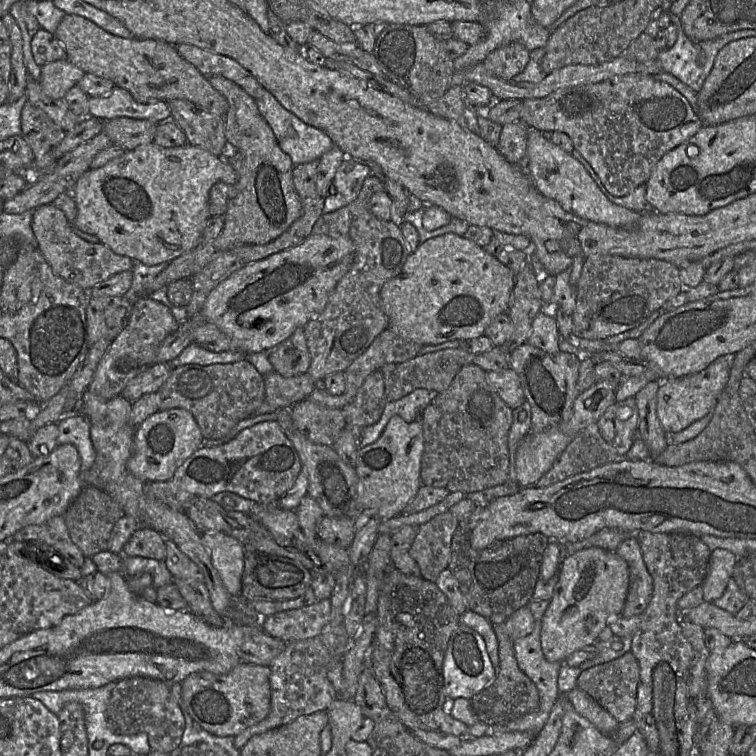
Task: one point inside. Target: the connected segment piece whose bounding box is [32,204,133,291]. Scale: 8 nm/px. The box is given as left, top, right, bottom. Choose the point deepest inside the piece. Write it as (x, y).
(77, 261)

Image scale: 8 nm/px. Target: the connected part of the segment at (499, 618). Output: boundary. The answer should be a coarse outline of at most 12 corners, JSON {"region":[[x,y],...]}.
{"region":[[485,509],[459,520],[448,569],[468,610],[493,625],[532,600],[550,540],[474,549]]}

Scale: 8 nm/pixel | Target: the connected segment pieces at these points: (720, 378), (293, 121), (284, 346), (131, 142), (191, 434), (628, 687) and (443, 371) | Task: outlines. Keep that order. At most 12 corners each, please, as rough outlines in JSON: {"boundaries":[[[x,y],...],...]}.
{"boundaries":[[[734,355],[660,381],[657,416],[667,435],[713,412]],[[266,89],[255,102],[295,166],[319,160],[334,143]],[[303,327],[268,350],[283,377],[307,373],[310,355]],[[119,117],[102,131],[127,152],[154,142],[157,125]],[[188,410],[158,411],[135,429],[128,471],[169,480],[202,447]],[[632,652],[583,671],[576,687],[619,723],[636,710]],[[458,347],[385,364],[387,402],[443,392],[474,356]]]}

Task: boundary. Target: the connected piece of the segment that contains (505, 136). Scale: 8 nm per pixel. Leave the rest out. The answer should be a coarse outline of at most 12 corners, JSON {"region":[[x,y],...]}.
{"region":[[502,126],[496,149],[512,165],[527,167],[529,127]]}

